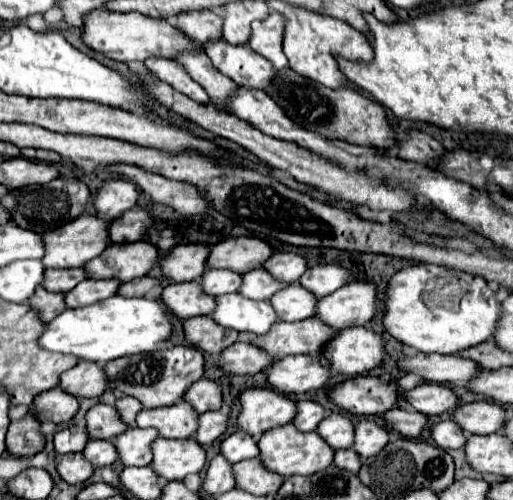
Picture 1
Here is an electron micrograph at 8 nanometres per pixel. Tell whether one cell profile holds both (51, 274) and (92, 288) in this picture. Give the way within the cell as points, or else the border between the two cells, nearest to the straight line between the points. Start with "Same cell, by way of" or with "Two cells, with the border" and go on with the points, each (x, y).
Two cells, with the border (65, 294), (68, 293), (68, 291), (74, 289), (76, 285), (81, 284), (82, 281), (85, 281), (89, 278)

